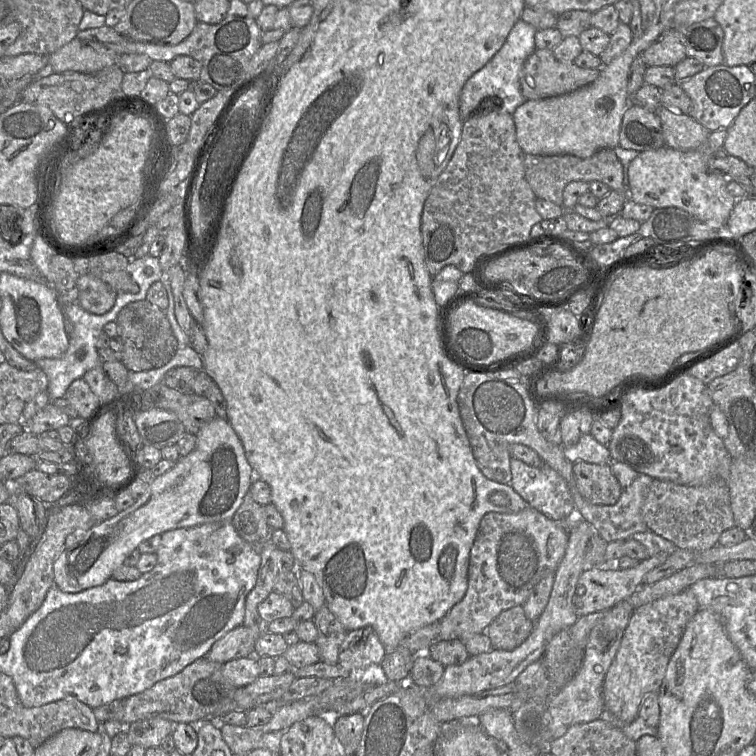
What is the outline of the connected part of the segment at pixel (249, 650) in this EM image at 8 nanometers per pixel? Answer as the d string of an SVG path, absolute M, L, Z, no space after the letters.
M242 624L216 641L206 657L224 664L230 660L255 656L254 648L258 637L256 631Z

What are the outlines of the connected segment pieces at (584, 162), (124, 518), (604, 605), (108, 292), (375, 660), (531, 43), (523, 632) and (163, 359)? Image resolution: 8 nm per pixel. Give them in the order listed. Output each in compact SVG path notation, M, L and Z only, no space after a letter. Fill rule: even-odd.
M603 148L589 158L582 159L574 155L524 155L525 178L535 196L562 205L564 188L572 181L592 182L599 181L616 190L626 199L629 198L629 188L623 185L623 165L614 149Z
M215 417L196 434L195 449L187 456L180 457L174 467L164 475L155 478L148 491L130 508L118 515L97 523L86 533L86 538L73 548L64 549L53 565L54 585L66 593L79 593L101 586L112 578L113 572L124 564L126 558L138 546L153 537L179 528L229 521L243 502L255 479L244 447L227 419Z
M661 552L654 556L649 556L645 560L638 562L635 567L628 569L606 566L586 569L578 579L573 596L573 606L577 616L605 611L617 603L628 599L642 586L644 576L655 567L664 563L668 555L668 553Z
M90 273L79 276L76 287L78 303L87 312L103 315L113 308L117 292L96 276Z
M363 627L347 634L340 645L338 663L352 674L364 672L372 664L380 664L386 654L386 648L371 627ZM362 639L359 649L356 649Z
M519 19L510 30L504 44L496 54L484 67L467 79L461 90L459 100L459 112L463 122L477 109L497 105L498 100L489 97L500 97L503 100L506 112L511 115L513 115L517 107L527 100L521 92L520 73L524 62L536 49L535 32L536 29L532 25Z
M521 605L502 611L486 628L493 649L514 650L520 646L531 634L534 622L526 617Z
M147 300L129 303L121 309L116 319L118 336L123 343L122 363L127 370L148 371L166 365L179 348L165 311Z

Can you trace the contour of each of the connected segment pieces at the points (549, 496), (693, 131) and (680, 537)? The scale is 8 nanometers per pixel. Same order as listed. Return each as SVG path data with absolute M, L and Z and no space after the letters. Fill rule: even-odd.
M511 458L510 469L512 475L510 486L528 506L555 521L564 521L569 515L575 515L574 501L566 481L550 466L544 463L539 467L532 467L517 458Z
M660 105L655 113L658 115L665 146L679 151L689 151L703 145L710 134L694 118Z
M715 478L699 486L680 485L671 481L654 479L644 499L641 515L651 531L672 542L676 548L703 551L718 544L720 535L735 526L730 506L727 481Z

